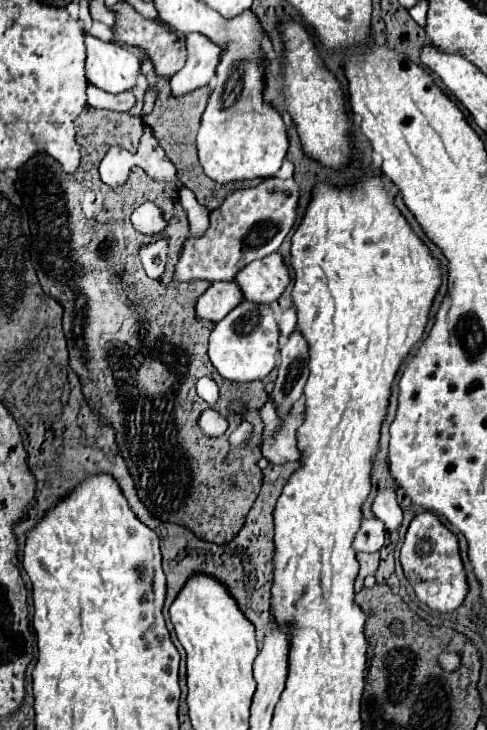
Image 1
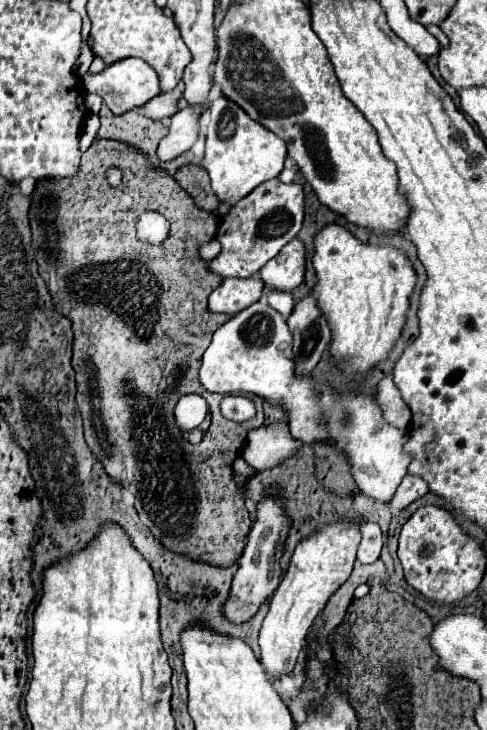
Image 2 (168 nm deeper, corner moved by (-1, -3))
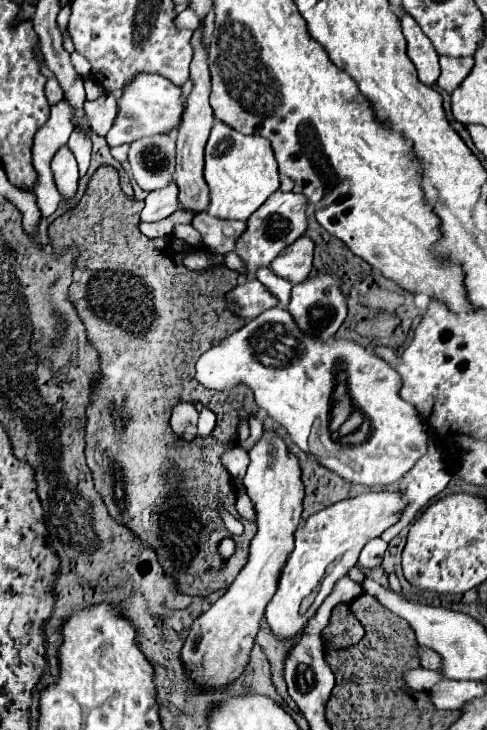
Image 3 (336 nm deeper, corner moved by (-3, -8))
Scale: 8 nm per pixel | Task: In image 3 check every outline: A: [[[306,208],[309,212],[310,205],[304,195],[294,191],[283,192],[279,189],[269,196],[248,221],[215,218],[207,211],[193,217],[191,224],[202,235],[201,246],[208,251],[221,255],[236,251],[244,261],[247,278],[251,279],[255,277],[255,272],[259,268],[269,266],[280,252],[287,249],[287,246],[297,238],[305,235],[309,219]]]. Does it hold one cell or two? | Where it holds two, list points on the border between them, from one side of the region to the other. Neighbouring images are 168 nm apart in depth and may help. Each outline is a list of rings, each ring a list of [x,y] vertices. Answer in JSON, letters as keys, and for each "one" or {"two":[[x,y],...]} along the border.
{"A":{"two":[[247,221],[244,231],[235,241],[235,250]]}}

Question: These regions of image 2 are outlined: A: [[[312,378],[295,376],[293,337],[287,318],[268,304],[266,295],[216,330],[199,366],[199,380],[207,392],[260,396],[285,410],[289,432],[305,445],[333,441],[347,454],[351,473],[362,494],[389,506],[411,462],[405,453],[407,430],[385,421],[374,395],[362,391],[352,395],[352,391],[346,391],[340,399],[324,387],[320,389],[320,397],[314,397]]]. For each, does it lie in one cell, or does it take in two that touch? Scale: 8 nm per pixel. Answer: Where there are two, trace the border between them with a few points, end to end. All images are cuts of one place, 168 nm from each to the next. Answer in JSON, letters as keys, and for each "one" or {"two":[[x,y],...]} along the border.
{"A":"one"}

